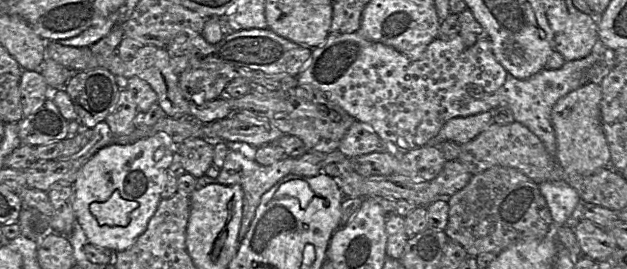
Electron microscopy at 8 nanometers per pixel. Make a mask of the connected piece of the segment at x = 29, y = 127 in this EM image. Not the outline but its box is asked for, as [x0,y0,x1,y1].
[17,97,68,147]

